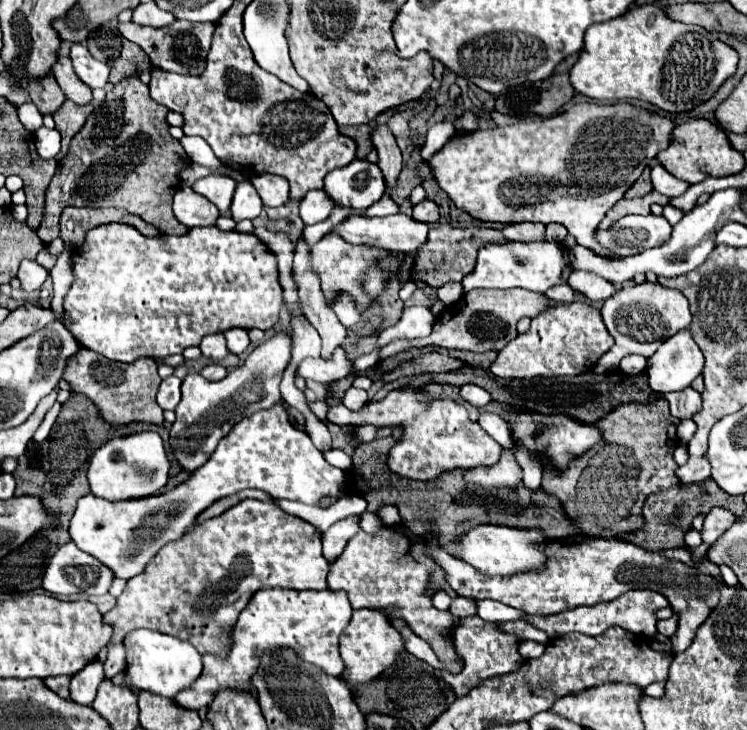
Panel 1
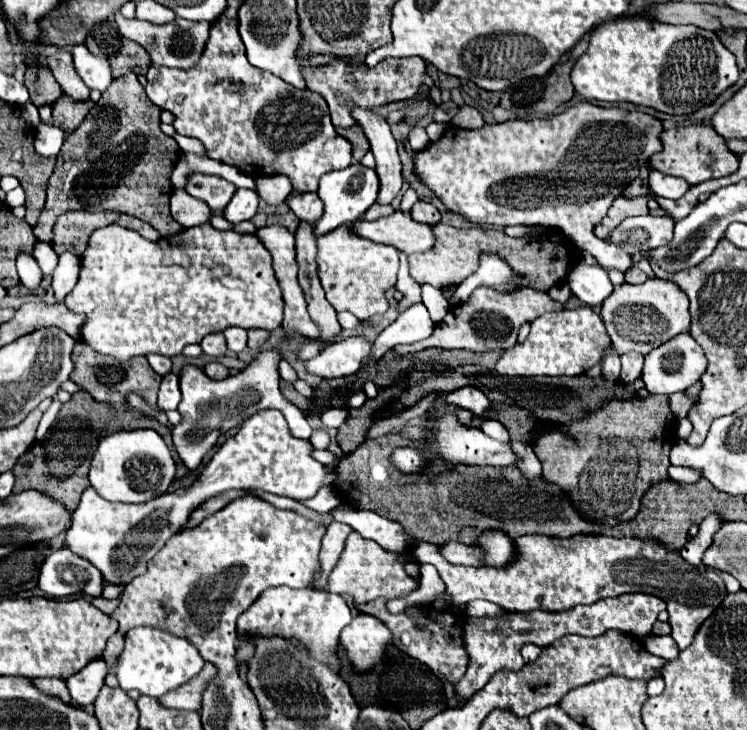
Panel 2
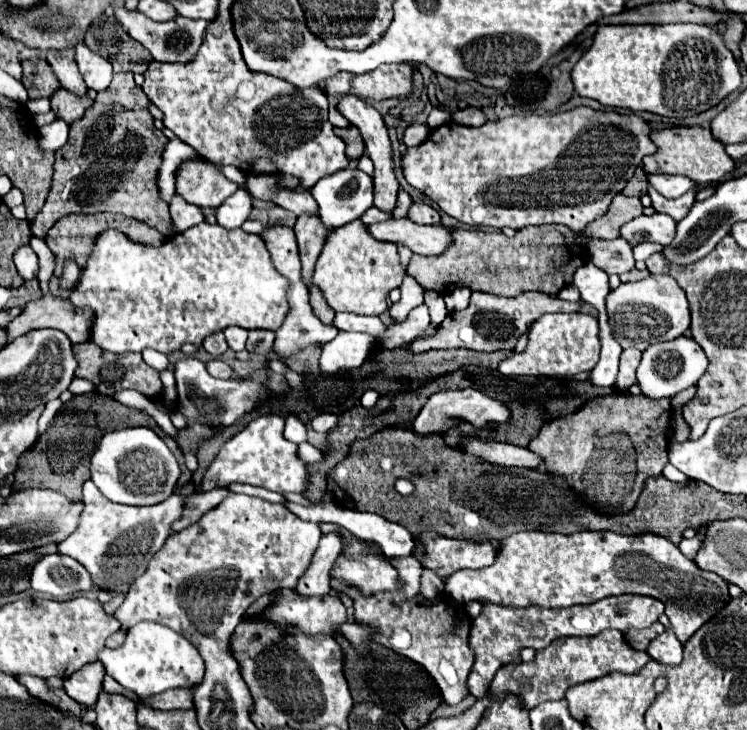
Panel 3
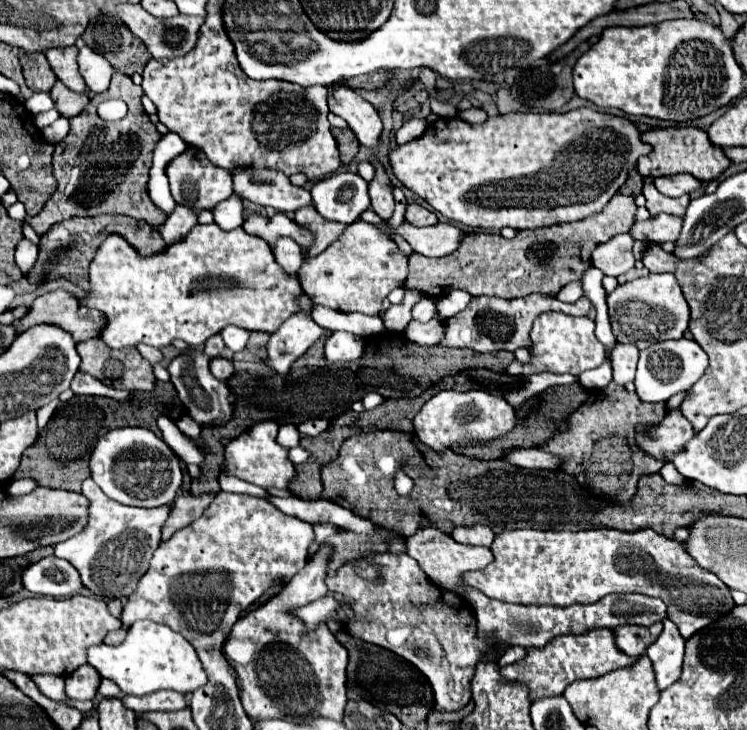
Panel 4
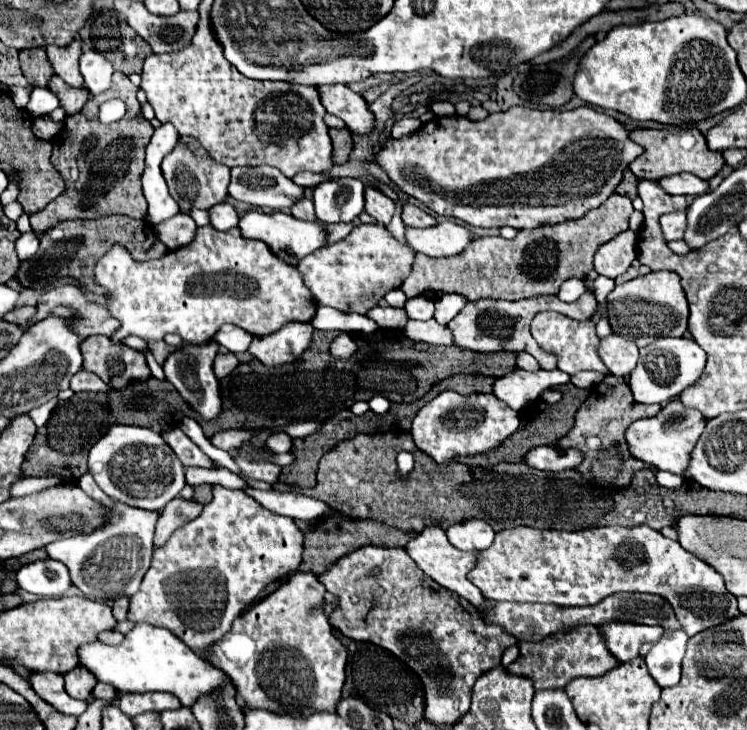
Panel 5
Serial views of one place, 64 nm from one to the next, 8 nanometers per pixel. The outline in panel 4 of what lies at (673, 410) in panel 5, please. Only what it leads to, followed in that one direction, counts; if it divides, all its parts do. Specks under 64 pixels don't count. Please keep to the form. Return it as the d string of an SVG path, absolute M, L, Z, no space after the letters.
M670 408L668 414L656 426L638 426L636 430L636 444L640 450L646 450L648 456L672 462L672 458L696 436L692 424L680 408Z

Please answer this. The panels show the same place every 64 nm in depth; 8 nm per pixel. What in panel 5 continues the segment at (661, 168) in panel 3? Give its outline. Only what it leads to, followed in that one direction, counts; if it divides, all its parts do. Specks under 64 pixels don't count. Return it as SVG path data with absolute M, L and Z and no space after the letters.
M680 128L676 132L670 130L632 130L630 138L634 138L636 144L644 148L644 154L638 156L628 168L638 180L660 180L664 176L674 176L682 172L690 172L698 178L710 180L714 174L718 174L724 166L724 158L720 152L712 152L706 146L706 138L696 128Z

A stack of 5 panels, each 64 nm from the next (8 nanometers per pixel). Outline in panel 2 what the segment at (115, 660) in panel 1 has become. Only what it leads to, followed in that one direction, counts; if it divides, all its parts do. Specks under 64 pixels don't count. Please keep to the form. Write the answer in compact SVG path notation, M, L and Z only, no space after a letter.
M116 632L116 634L108 640L106 650L104 650L104 660L106 660L106 664L108 664L108 666L112 666L112 664L114 664L114 658L120 654L122 646L124 646L124 636L122 636L120 632Z

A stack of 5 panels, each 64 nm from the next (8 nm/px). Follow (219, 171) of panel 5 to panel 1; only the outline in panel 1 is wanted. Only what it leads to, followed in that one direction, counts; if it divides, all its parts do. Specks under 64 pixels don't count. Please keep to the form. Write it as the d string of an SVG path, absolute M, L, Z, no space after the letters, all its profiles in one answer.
M210 174L206 178L200 178L192 186L192 190L196 190L196 194L208 198L220 210L220 216L228 216L230 214L234 188L236 188L236 182L232 178L218 176L218 174Z

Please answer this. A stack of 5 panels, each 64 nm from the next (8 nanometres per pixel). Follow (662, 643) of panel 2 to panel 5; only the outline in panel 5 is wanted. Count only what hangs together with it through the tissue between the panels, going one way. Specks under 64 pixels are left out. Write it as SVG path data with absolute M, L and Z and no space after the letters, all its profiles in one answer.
M682 630L664 634L646 656L644 662L660 688L676 686L680 682L680 662L686 652L686 640L688 636Z

